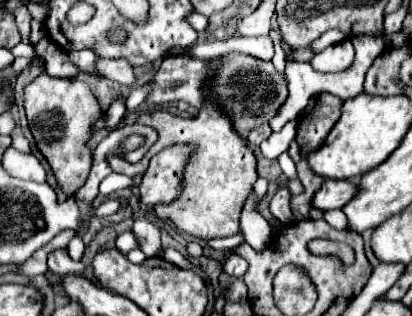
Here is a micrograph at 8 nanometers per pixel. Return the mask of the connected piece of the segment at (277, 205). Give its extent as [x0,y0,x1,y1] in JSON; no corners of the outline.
[271,188,293,222]

